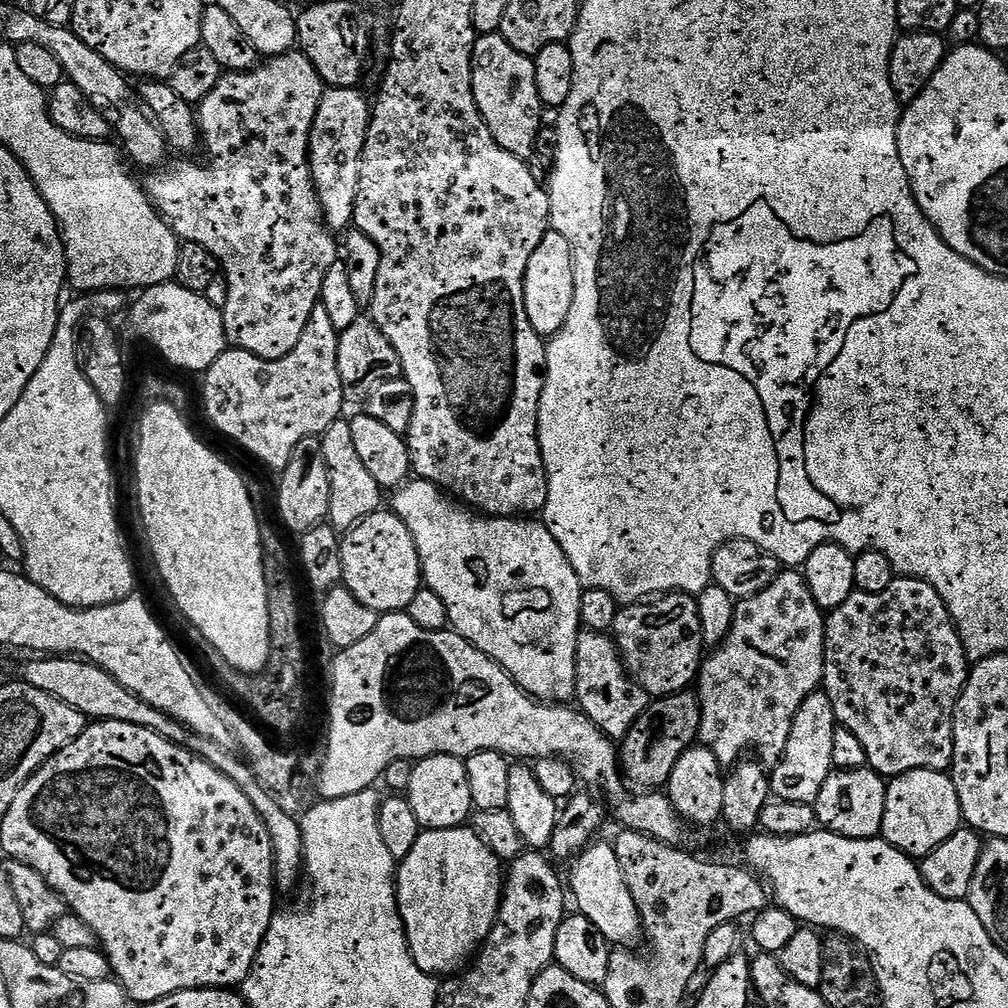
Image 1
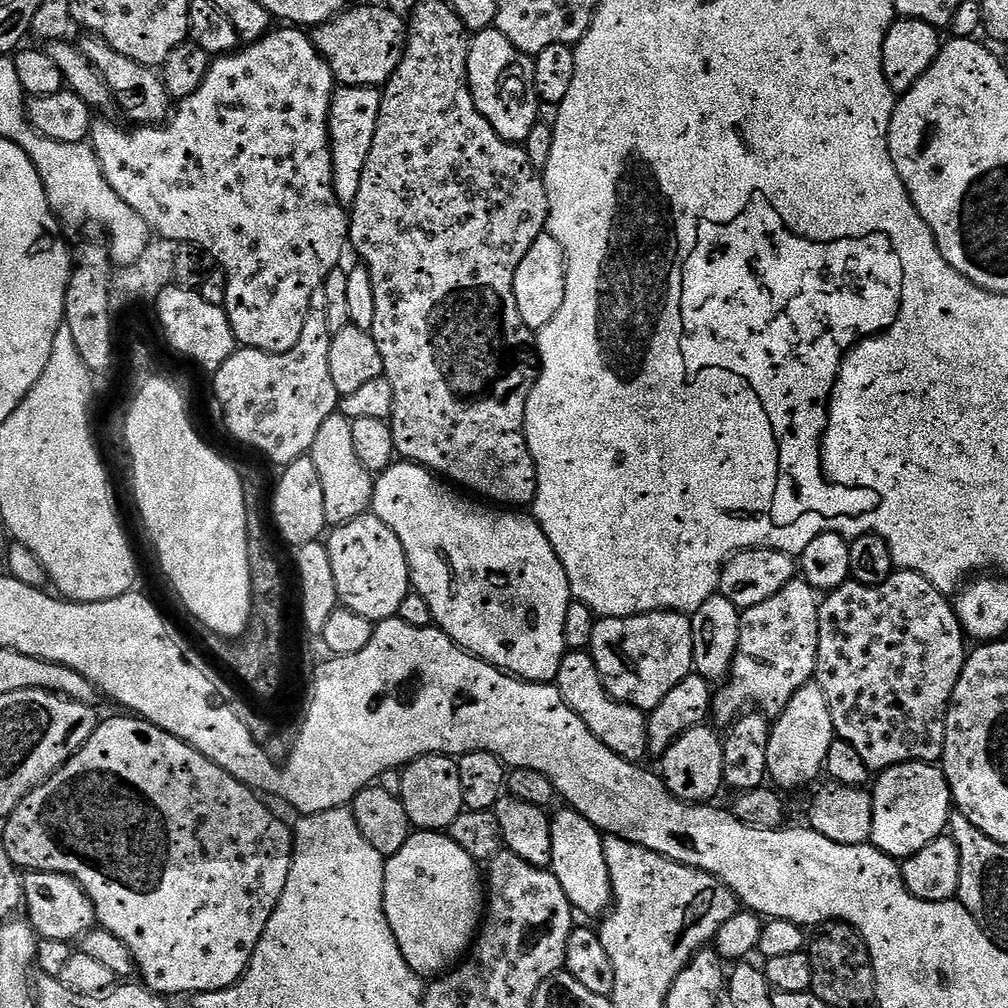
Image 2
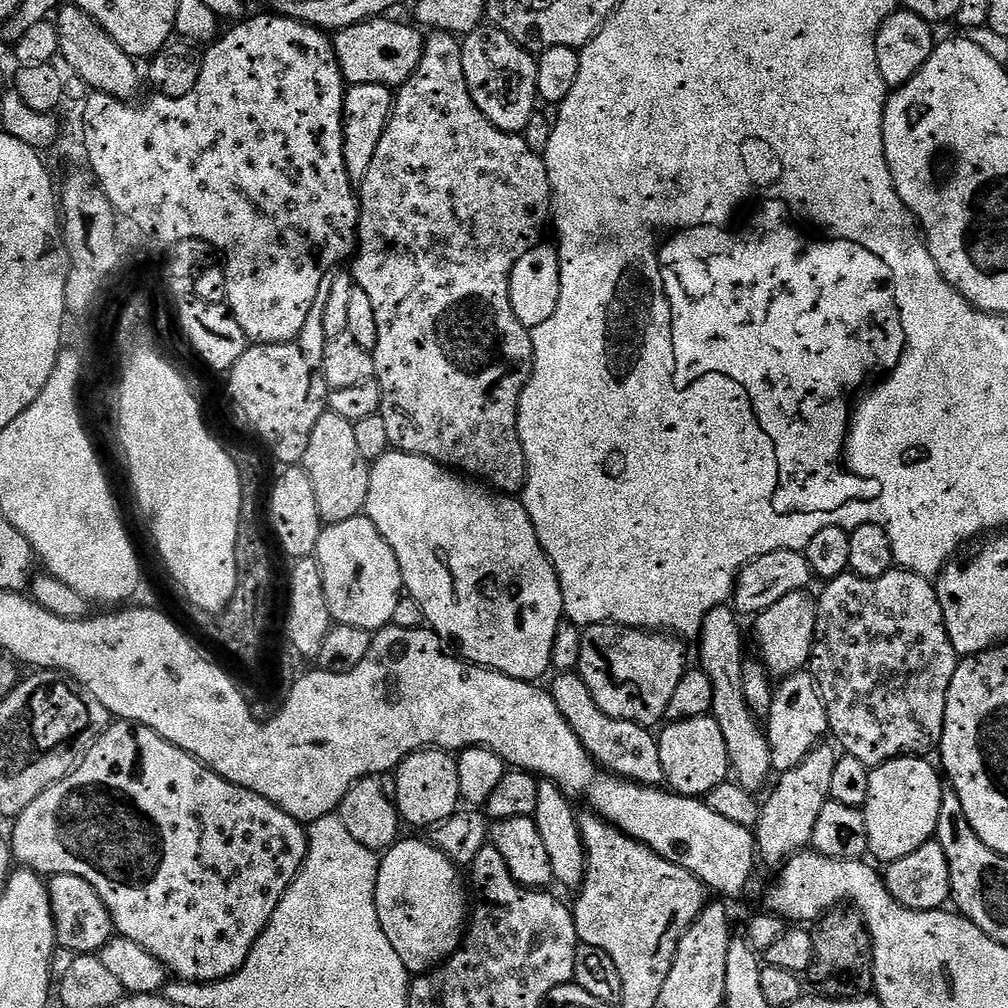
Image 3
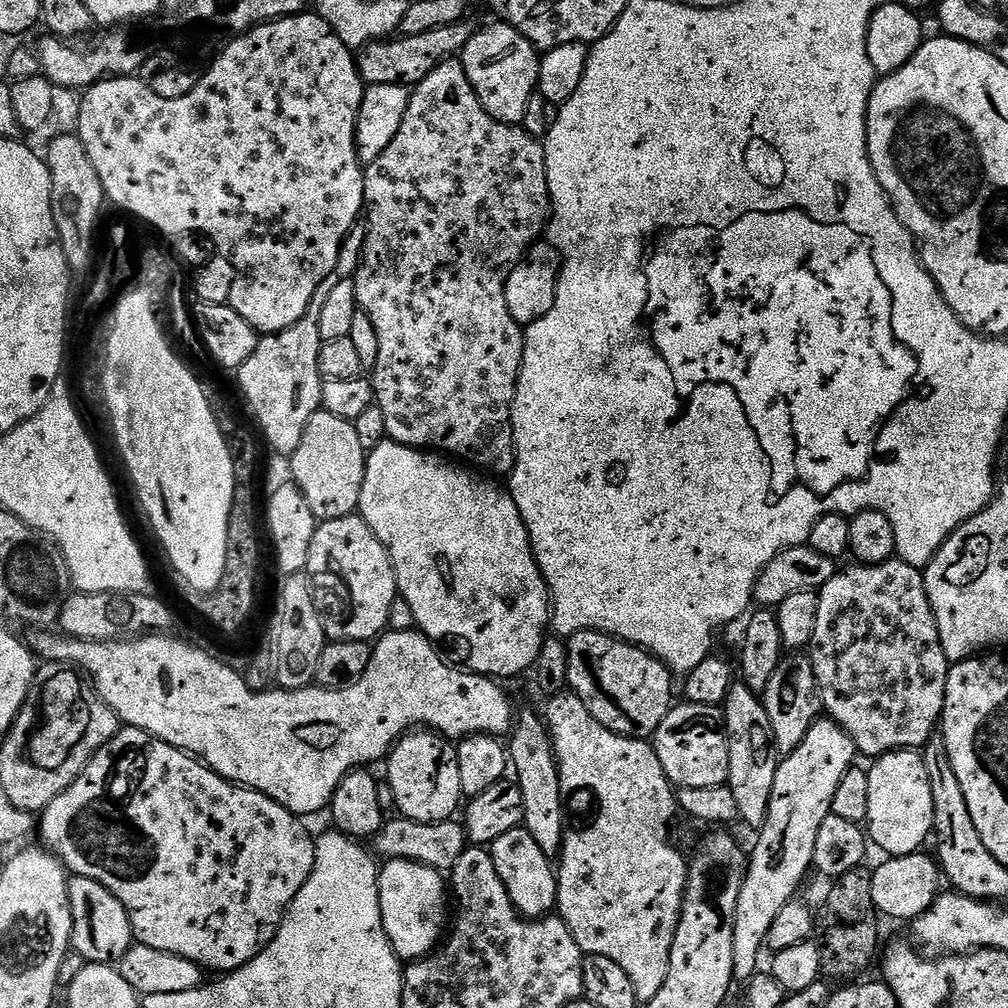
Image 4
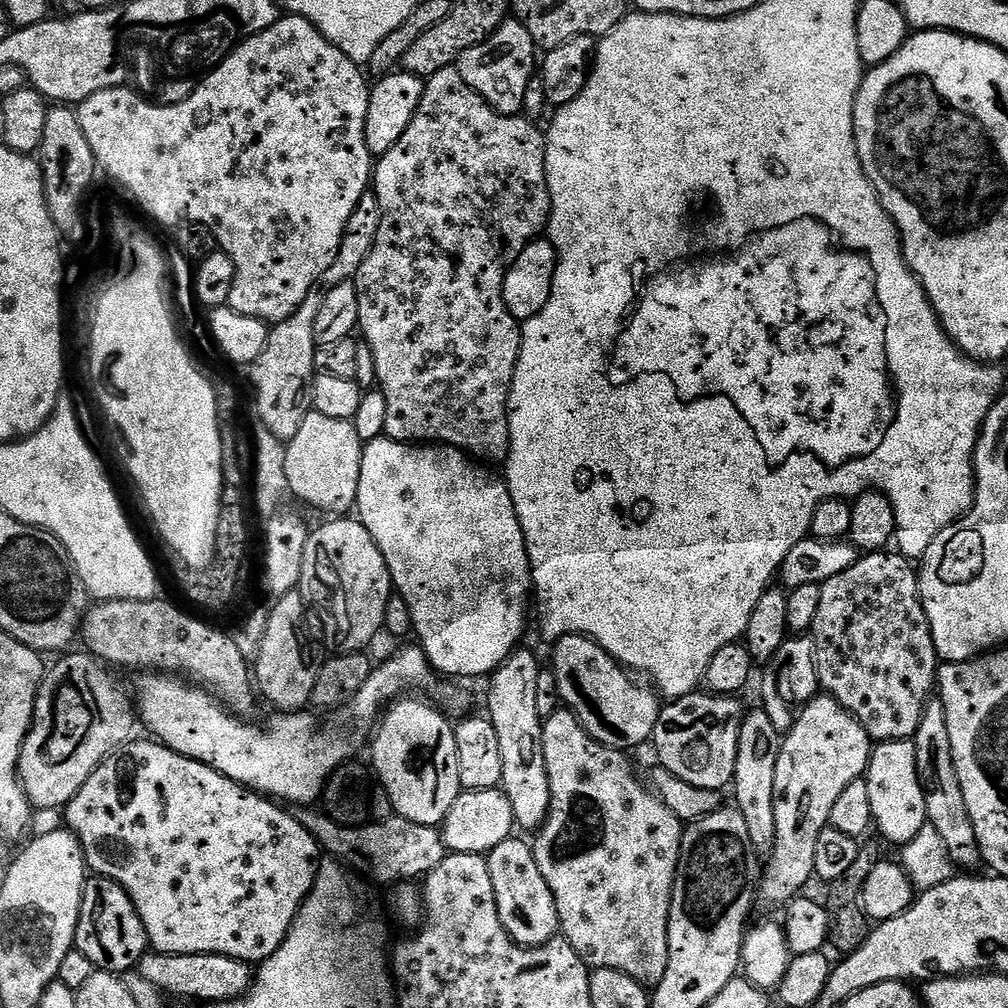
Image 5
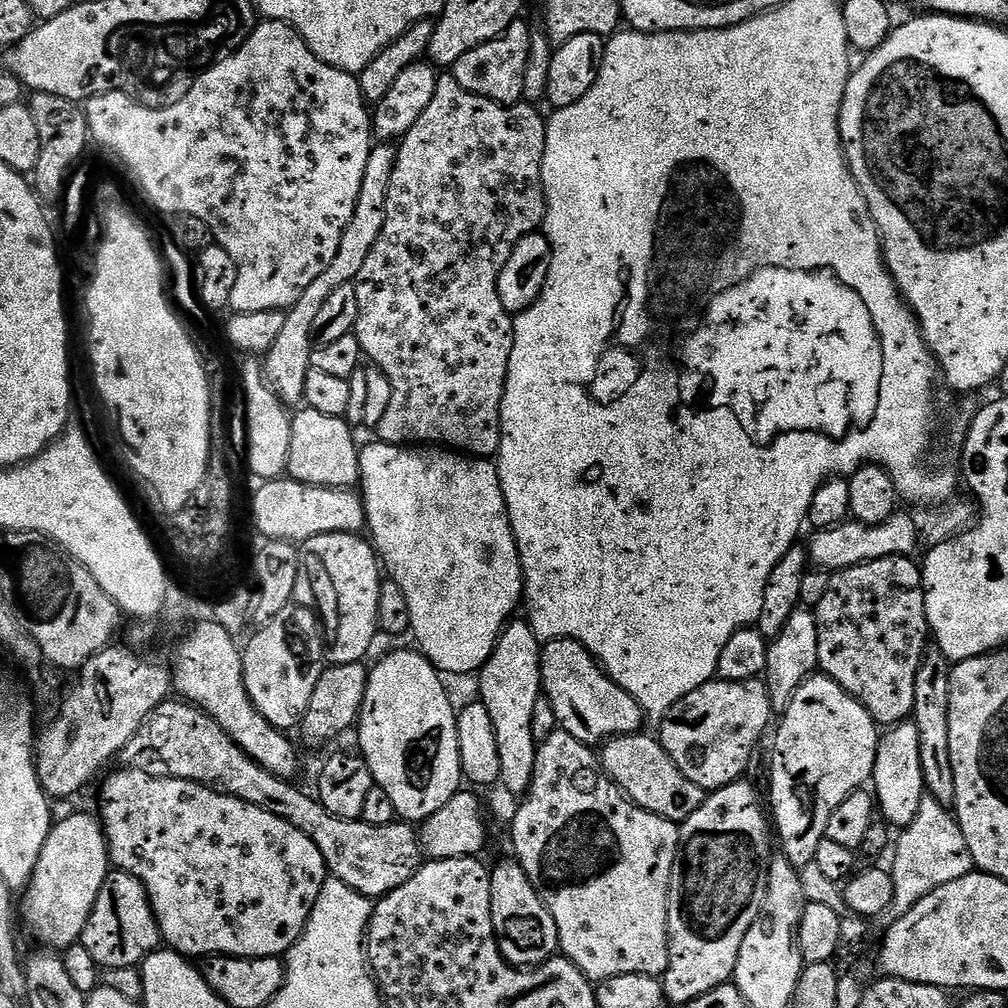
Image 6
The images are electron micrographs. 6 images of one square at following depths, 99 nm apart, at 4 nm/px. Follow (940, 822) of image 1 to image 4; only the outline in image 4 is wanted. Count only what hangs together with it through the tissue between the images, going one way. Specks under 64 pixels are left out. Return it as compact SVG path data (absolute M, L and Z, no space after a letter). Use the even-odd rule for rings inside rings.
M905 750L902 752L887 752L885 756L875 757L874 763L868 768L868 777L870 778L870 814L866 821L866 835L873 845L876 844L884 851L885 857L889 856L905 856L911 852L921 851L925 847L924 843L929 843L930 837L934 832L934 794L930 792L930 774L926 774L926 762L923 755L916 750Z

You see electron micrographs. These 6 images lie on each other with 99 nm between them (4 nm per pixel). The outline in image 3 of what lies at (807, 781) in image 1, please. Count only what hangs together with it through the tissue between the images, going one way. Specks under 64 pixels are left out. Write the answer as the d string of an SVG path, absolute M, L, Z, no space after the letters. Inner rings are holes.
M811 671L795 672L793 676L783 677L775 685L772 705L766 717L766 731L772 751L772 766L780 774L798 767L813 748L823 741L820 739L829 735L826 706Z

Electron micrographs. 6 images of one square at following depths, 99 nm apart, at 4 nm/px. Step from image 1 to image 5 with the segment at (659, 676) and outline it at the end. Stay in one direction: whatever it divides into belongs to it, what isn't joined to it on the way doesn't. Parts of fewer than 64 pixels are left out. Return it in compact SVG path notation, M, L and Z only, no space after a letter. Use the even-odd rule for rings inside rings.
M564 636L555 641L553 648L556 649L552 652L550 667L554 678L558 678L563 707L576 715L599 744L629 750L651 741L662 707L661 697L651 687L635 684L629 669L588 636Z

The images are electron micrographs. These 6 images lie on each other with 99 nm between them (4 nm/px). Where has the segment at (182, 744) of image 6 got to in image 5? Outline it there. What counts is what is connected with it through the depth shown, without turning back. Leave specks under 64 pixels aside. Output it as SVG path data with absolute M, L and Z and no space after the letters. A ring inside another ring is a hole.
M311 807L299 809L300 825L315 838L317 844L331 859L347 866L365 881L376 884L399 885L423 878L450 854L444 845L444 834L439 827L410 822L393 814L388 820L365 822L359 826L345 826L323 811L312 812Z

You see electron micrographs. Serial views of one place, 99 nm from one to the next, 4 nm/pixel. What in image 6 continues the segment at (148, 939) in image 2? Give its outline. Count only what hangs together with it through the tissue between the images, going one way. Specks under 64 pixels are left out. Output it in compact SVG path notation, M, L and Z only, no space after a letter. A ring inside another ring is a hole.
M124 768L116 772L104 784L100 792L100 812L98 819L104 825L104 836L108 840L108 859L119 871L130 874L142 882L148 900L152 904L152 913L160 923L160 934L163 943L171 951L179 952L189 958L207 958L209 956L241 956L242 958L283 957L293 948L304 933L306 922L318 902L318 894L322 894L324 881L329 879L330 873L324 865L322 854L318 846L302 830L290 826L282 818L262 810L245 800L227 796L224 792L216 792L193 780L180 780L177 776L159 774L151 776L140 768Z

